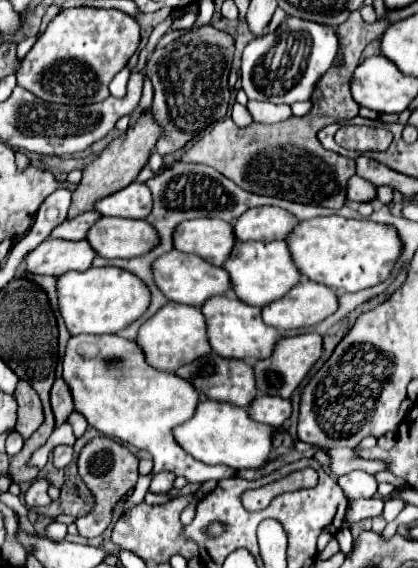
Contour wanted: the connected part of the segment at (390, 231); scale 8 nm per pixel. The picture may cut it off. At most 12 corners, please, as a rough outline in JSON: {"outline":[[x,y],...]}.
{"outline":[[340,216],[290,236],[304,276],[334,290],[372,288],[394,272],[392,224]]}

